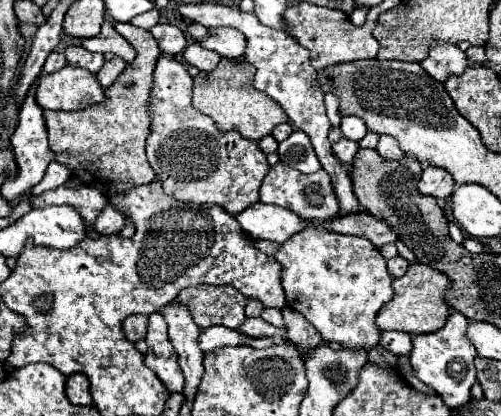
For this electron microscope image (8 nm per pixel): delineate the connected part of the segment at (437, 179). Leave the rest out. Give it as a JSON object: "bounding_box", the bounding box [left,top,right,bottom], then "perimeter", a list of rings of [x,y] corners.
{"bounding_box":[418,165,454,199],"perimeter":[[[428,165],[418,181],[418,191],[422,195],[432,195],[434,199],[448,199],[454,191],[454,179],[444,169]]]}

